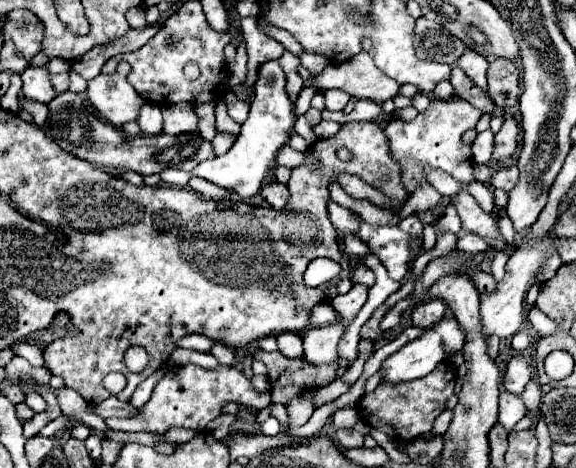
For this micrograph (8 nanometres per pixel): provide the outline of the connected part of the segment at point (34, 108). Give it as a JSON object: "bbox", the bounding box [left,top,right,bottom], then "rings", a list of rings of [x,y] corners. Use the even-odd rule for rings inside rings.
{"bbox":[23,99,49,127],"rings":[[[25,99],[25,101],[23,101],[23,109],[27,109],[27,111],[33,115],[35,123],[37,123],[39,127],[43,127],[43,125],[45,125],[47,115],[49,115],[47,105],[43,105],[43,103],[29,103],[29,99]]]}

